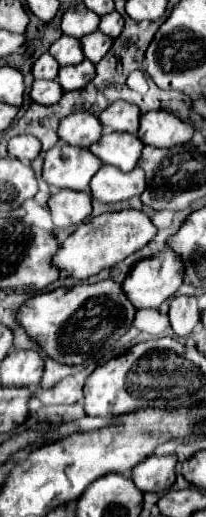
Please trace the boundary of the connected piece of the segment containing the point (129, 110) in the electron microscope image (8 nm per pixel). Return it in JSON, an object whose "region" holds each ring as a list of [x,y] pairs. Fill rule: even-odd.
{"region":[[[115,101],[111,107],[107,107],[101,115],[99,121],[111,129],[111,131],[125,131],[125,133],[135,133],[139,129],[139,107],[127,101]]]}

